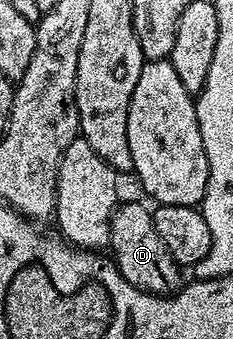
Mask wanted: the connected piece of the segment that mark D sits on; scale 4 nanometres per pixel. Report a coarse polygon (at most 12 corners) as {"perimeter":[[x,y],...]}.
{"perimeter":[[121,202],[110,251],[139,291],[167,297],[182,268],[154,230],[152,211]]}

